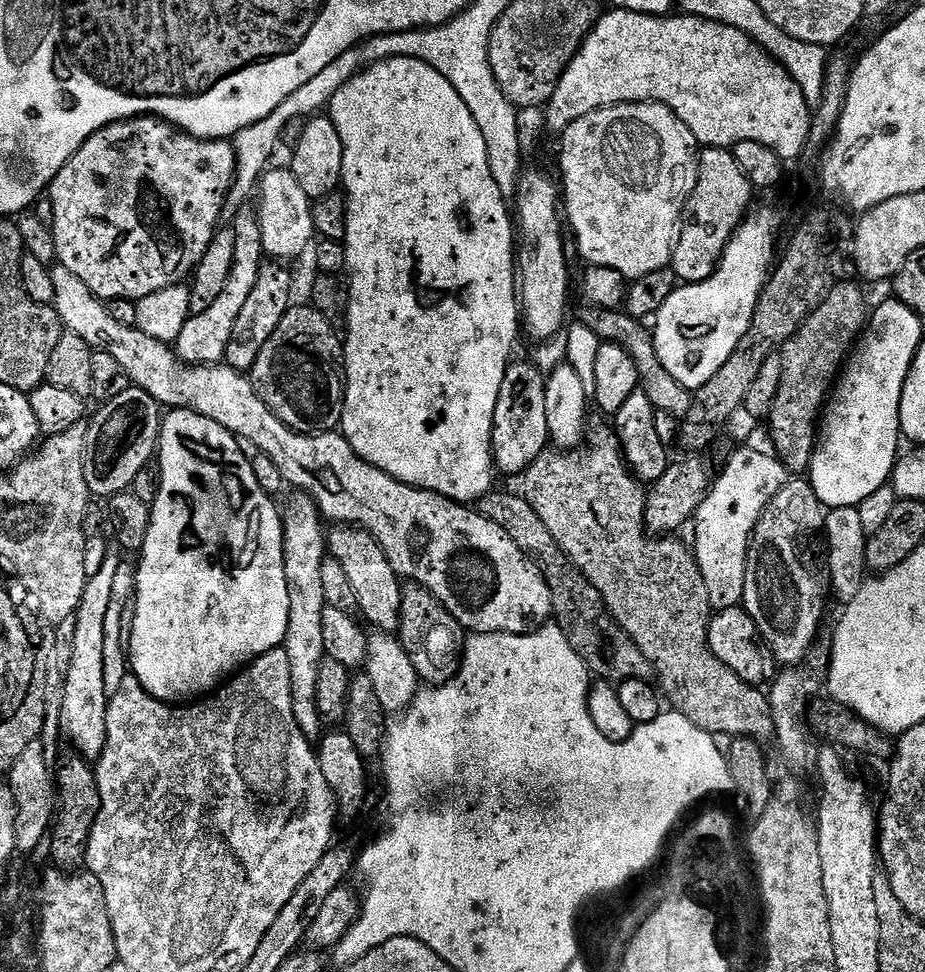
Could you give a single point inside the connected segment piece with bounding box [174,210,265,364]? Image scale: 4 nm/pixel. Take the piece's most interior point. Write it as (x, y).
(204, 339)

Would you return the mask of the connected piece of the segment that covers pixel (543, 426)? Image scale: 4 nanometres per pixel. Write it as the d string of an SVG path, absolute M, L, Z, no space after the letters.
M513 362L508 365L502 390L498 390L492 427L492 462L499 475L501 472L504 476L519 477L549 447L545 379L545 373L540 373L532 364Z

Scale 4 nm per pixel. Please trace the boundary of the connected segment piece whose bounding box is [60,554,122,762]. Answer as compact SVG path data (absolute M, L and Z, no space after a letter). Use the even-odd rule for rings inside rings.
M110 554L102 563L98 574L89 576L82 594L82 602L76 611L74 652L69 668L62 674L64 697L60 700L60 724L73 744L75 751L89 762L100 759L106 746L106 710L109 693L106 690L106 610L110 610L110 598L114 595L114 573L122 563L121 557Z

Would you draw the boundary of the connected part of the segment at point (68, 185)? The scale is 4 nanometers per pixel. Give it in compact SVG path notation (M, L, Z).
M138 116L131 120L120 120L116 124L107 124L98 130L84 143L62 166L62 170L54 178L50 189L52 196L52 216L50 227L54 246L56 247L56 260L59 267L70 270L70 274L78 274L82 282L86 282L88 289L101 300L130 300L137 301L154 294L158 290L168 288L172 284L187 281L195 272L202 254L206 254L206 246L214 238L216 229L220 224L220 215L224 209L224 198L227 196L232 181L236 179L236 150L228 140L197 140L188 132L181 132L174 124L154 116Z

